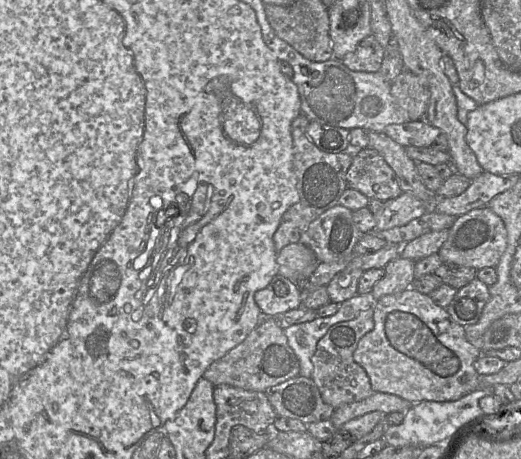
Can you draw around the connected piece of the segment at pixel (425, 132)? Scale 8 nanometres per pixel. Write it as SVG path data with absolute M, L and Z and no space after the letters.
M422 119L388 125L383 133L404 147L429 147L441 131Z

